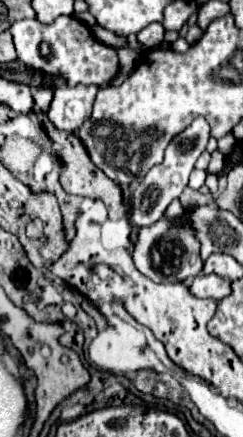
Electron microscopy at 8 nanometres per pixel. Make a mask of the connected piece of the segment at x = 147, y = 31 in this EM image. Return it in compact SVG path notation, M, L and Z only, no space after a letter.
M158 22L148 24L146 28L142 28L142 30L138 32L138 40L140 40L144 46L148 46L148 48L158 46L158 44L162 42L162 24L158 24Z

